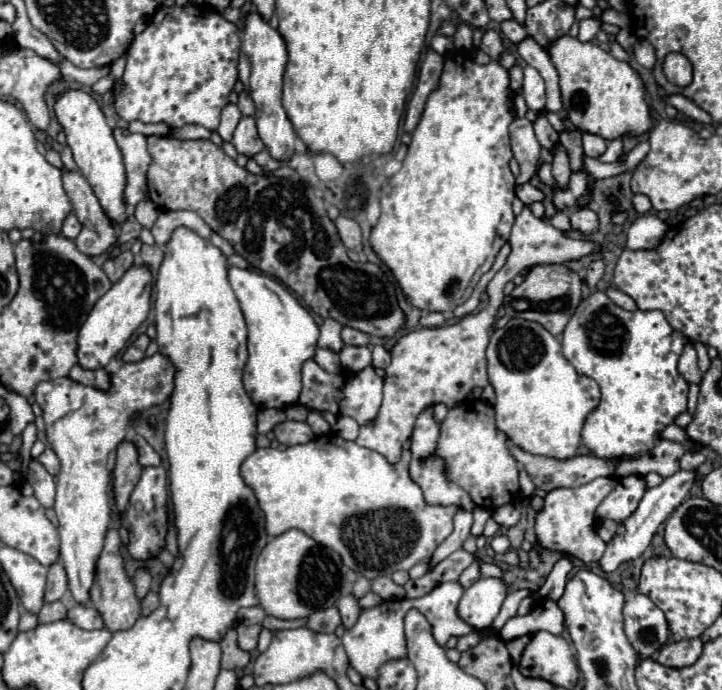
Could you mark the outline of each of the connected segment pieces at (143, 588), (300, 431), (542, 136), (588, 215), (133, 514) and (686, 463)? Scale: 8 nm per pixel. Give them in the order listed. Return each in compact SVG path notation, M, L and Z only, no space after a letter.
M139 570L139 572L135 574L135 578L133 578L133 584L135 584L137 598L143 600L143 598L147 596L147 592L149 592L149 584L151 584L151 576L149 576L149 572Z
M289 420L277 424L273 428L273 434L281 444L287 444L287 446L303 444L303 442L315 438L315 434L313 434L313 430L309 428L307 422L289 422Z
M541 116L533 126L535 126L535 136L537 136L539 144L543 148L547 148L547 150L553 152L555 146L557 146L557 142L559 142L559 132L547 122L545 116Z
M589 208L575 210L571 214L571 226L573 226L573 230L579 230L583 234L593 234L597 230L597 214Z
M163 466L157 468L143 468L141 480L135 486L133 494L131 494L131 502L129 508L125 510L125 520L123 520L129 528L129 554L135 560L149 560L149 558L157 558L161 554L161 550L165 548L165 538L167 538L167 522L169 522L169 514L167 514L167 472Z
M687 450L687 454L683 456L683 460L681 460L681 468L683 470L687 470L687 468L697 468L699 464L703 464L705 462L705 456L701 454L701 452L689 452Z

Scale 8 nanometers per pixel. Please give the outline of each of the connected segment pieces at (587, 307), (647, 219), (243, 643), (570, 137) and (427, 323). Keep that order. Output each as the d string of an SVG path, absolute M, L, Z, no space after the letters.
M593 292L579 304L561 334L561 344L565 358L575 366L577 374L593 378L601 388L601 404L587 416L581 432L581 442L591 454L603 460L633 460L649 452L661 438L663 428L673 424L675 418L687 410L689 384L677 370L679 356L687 342L689 340L679 330L671 328L659 310L627 312L615 306L605 292Z
M653 214L639 216L627 232L629 250L651 250L657 248L667 234L667 224Z
M237 624L237 644L243 648L243 650L247 650L247 652L251 652L251 650L255 650L255 646L257 646L257 638L259 638L259 632L261 632L261 626L257 624L257 626L245 626L245 624Z
M565 128L561 130L561 146L567 150L567 156L571 160L571 172L581 172L585 170L583 166L583 144L581 144L581 130L571 130L571 128Z
M423 312L423 316L421 316L421 322L419 322L419 326L425 326L425 328L433 328L433 326L441 326L441 324L445 324L445 318L443 318L443 314L441 312Z

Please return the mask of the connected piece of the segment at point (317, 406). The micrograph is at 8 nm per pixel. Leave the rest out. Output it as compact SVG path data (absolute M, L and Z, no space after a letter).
M307 360L303 364L303 390L299 396L299 404L309 408L309 410L349 416L349 418L357 420L361 426L365 426L365 424L375 422L379 408L381 408L381 400L383 400L383 378L379 378L375 374L373 366L357 372L357 374L345 374L343 372L343 376L341 376L341 372L339 374L327 374L313 360Z

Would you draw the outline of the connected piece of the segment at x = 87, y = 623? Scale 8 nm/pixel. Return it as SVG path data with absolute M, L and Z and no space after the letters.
M75 606L69 610L67 620L71 620L75 626L83 628L83 630L101 630L105 628L101 614L93 608L93 606Z

